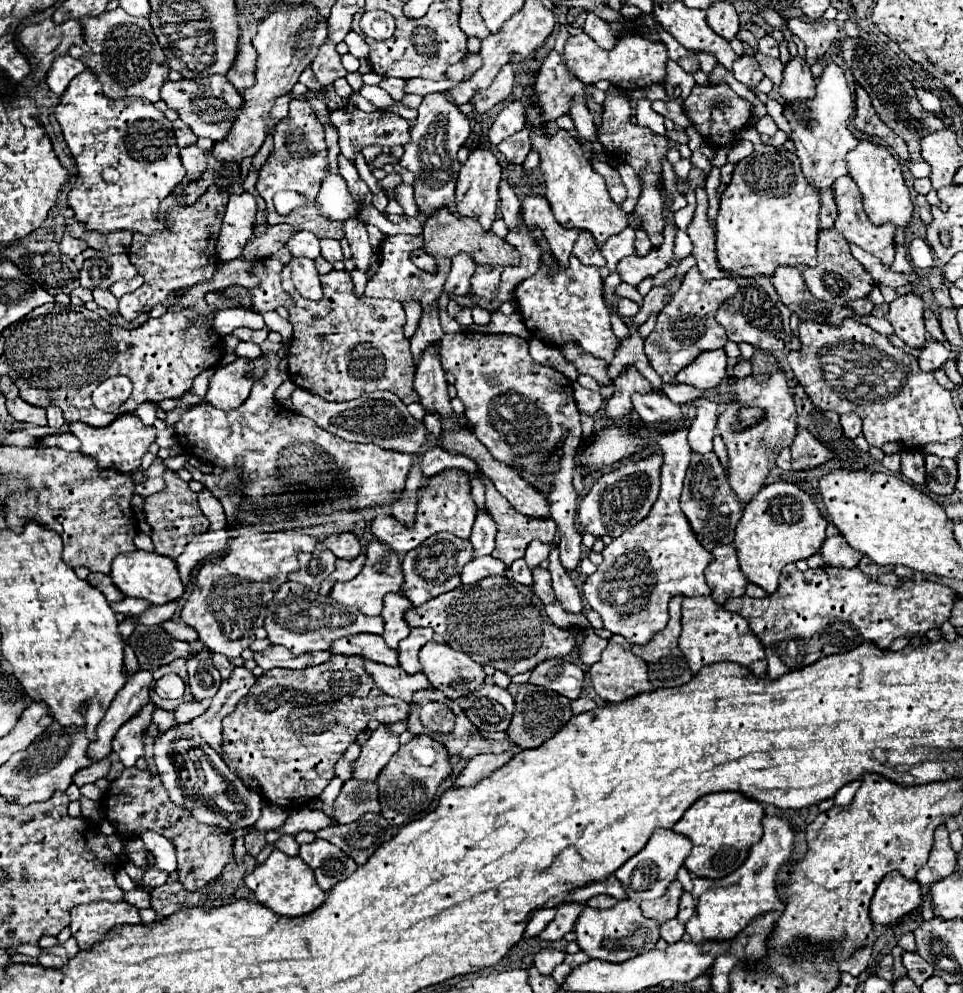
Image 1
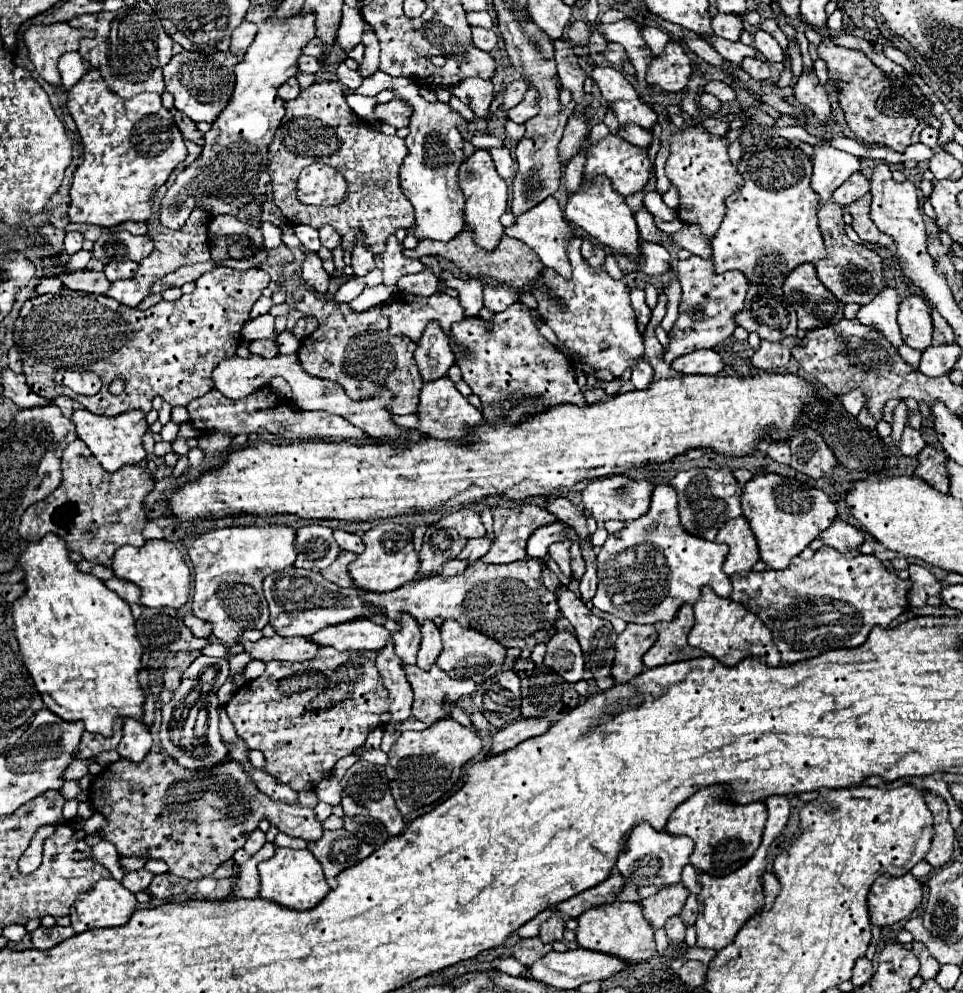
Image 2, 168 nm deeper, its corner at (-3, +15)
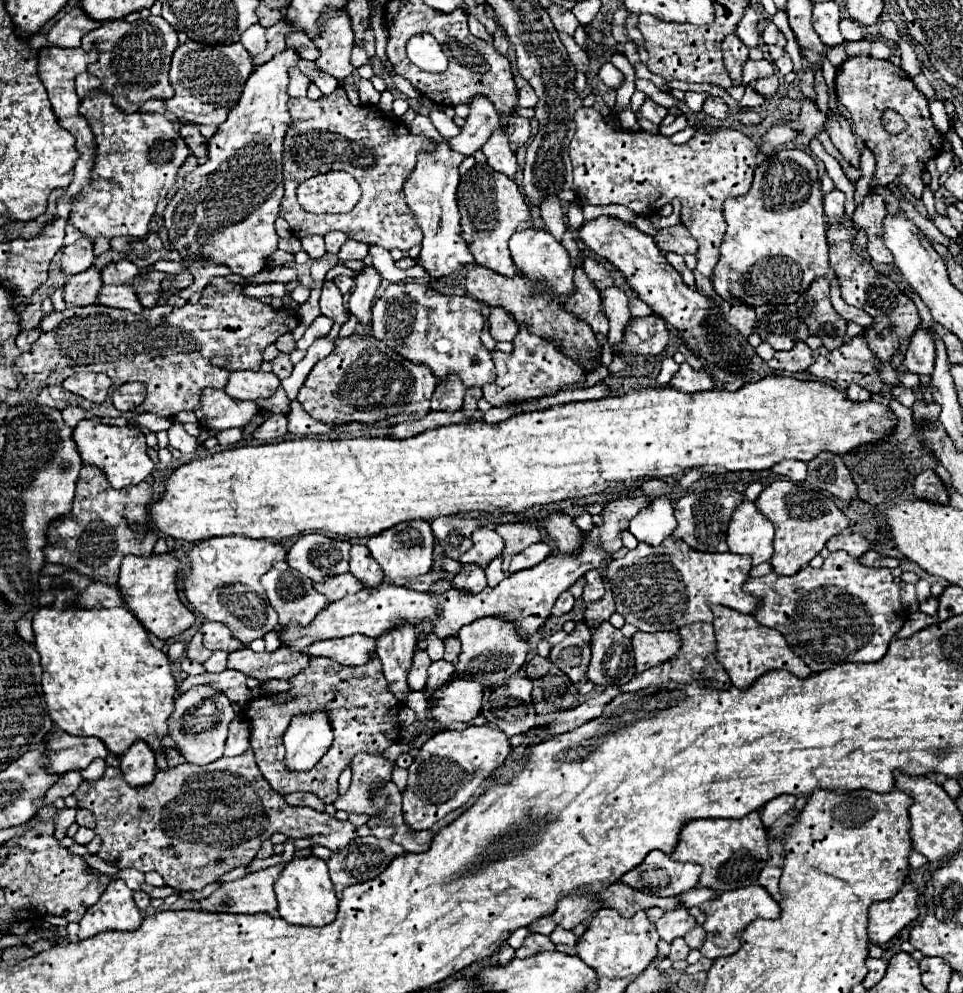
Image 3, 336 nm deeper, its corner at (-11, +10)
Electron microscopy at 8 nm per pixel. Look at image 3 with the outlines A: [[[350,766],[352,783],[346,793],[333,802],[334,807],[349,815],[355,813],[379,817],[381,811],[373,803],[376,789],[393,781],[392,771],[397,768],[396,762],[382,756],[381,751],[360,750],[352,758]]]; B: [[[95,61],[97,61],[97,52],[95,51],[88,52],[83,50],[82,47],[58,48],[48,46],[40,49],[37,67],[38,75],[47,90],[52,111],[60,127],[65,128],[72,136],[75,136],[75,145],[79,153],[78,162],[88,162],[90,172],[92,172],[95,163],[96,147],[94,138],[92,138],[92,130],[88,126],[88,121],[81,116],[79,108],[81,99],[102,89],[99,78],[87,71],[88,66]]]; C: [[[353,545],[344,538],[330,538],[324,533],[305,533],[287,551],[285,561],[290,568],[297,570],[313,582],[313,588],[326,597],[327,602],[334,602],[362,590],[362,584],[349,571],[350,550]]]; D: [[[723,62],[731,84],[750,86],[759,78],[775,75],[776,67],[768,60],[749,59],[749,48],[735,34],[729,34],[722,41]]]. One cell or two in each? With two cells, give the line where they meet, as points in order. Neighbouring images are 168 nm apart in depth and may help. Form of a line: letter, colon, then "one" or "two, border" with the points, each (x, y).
A: one
B: two, border (86, 71), (83, 71), (74, 79), (75, 92), (80, 99)
C: two, border (348, 571), (328, 577), (321, 582), (313, 583)
D: two, border (749, 59), (742, 67), (741, 80), (744, 84)

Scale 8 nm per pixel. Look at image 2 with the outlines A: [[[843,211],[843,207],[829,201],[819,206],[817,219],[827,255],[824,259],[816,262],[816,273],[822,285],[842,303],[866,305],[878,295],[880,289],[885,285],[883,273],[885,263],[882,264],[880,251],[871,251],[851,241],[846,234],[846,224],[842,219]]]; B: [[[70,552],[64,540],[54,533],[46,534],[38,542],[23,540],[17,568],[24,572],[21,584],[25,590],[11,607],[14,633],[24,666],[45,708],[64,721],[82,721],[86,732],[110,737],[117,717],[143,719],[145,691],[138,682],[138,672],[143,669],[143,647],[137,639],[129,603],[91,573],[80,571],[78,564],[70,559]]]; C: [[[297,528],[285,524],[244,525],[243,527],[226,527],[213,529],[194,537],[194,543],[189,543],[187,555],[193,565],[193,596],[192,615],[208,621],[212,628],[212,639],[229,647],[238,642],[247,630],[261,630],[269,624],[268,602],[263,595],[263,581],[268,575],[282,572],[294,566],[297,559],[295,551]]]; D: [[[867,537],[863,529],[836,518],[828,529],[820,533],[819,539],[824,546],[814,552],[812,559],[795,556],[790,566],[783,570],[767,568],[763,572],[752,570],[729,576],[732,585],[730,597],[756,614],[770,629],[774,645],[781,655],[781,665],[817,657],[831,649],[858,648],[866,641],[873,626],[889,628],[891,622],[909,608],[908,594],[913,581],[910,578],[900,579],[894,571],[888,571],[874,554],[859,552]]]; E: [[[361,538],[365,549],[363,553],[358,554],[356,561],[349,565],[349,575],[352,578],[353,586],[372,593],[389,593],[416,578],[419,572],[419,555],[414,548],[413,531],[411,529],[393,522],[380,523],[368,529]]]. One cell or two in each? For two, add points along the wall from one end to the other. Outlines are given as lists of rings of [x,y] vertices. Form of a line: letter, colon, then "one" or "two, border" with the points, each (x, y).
A: one
B: one
C: one
D: two, border (824, 546), (828, 545), (842, 553), (857, 551)
E: one

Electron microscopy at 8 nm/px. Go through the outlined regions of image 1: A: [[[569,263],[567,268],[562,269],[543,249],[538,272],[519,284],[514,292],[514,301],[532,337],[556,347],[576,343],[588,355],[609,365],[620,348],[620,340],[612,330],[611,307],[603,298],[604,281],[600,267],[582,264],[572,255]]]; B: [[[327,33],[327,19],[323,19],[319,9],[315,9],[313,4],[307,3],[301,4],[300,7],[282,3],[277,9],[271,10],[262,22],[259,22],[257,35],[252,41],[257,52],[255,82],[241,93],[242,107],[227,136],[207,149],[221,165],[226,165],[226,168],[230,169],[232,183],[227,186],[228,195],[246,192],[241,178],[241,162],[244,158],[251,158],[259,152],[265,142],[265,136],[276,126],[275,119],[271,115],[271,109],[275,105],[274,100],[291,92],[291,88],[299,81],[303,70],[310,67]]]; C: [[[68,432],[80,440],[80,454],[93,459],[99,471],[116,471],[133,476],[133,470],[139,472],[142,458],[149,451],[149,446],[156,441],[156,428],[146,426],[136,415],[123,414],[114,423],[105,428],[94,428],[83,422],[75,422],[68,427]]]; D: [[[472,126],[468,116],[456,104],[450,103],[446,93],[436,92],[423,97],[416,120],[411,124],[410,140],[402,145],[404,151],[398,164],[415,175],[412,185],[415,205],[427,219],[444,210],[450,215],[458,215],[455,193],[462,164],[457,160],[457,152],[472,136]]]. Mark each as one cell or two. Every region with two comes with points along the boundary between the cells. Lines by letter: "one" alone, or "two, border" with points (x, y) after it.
A: one
B: one
C: one
D: one

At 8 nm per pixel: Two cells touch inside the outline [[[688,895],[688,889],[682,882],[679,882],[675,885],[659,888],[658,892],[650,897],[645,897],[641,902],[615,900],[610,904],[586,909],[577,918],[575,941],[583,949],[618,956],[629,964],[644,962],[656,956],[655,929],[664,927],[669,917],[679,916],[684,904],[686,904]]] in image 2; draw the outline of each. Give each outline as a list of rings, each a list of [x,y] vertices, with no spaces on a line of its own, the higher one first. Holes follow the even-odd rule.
[[[682,882],[659,888],[654,895],[641,900],[644,916],[655,928],[664,927],[669,917],[679,916],[688,895]]]
[[[615,900],[610,904],[586,909],[584,913],[580,914],[577,918],[575,941],[583,949],[618,956],[634,965],[656,956],[655,929],[654,925],[651,925],[644,916],[641,902]]]

